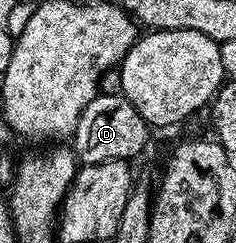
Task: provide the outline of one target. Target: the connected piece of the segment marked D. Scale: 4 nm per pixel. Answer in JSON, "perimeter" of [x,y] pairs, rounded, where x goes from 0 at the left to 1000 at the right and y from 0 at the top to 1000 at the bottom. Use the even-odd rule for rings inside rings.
{"perimeter":[[[415,379],[386,424],[335,473],[326,514],[301,551],[301,609],[343,679],[398,679],[458,663],[547,663],[614,613],[631,580],[640,523],[572,457],[564,428],[508,379]],[[309,580],[309,584],[305,584]]]}

